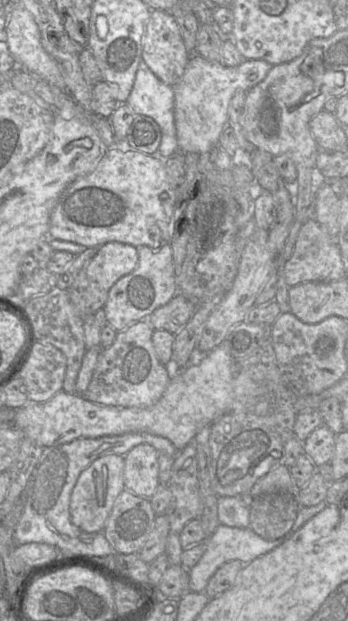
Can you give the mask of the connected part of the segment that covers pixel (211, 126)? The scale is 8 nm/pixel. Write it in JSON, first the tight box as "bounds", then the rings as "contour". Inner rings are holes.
{"bounds":[172,54,273,154],"contour":[[[191,54],[181,80],[172,89],[174,92],[174,120],[179,149],[183,153],[204,154],[218,146],[223,129],[228,126],[228,110],[234,95],[239,91],[249,91],[262,82],[273,65],[264,60],[246,60],[239,66],[226,67],[220,62],[211,62],[198,54]]]}

